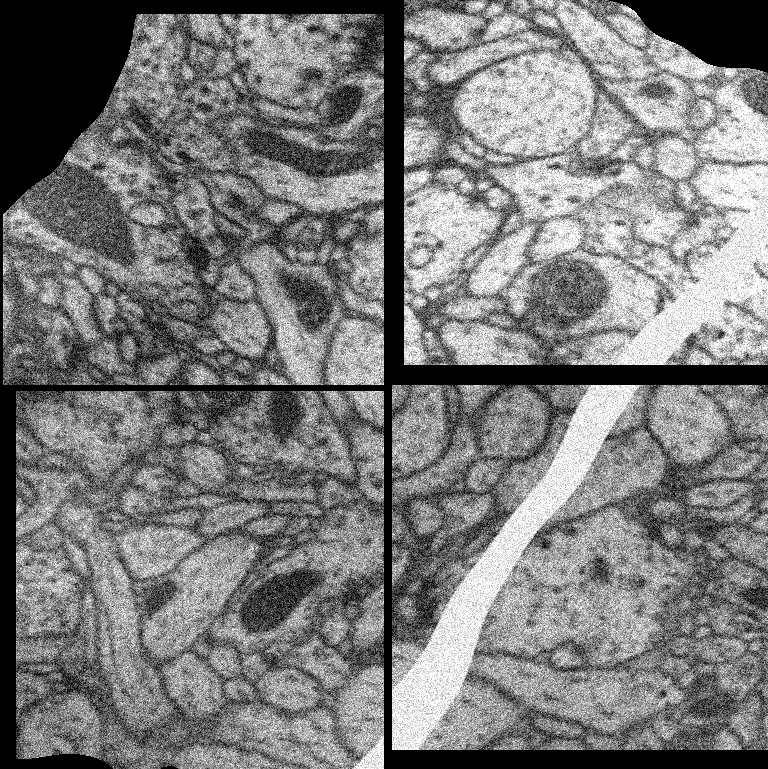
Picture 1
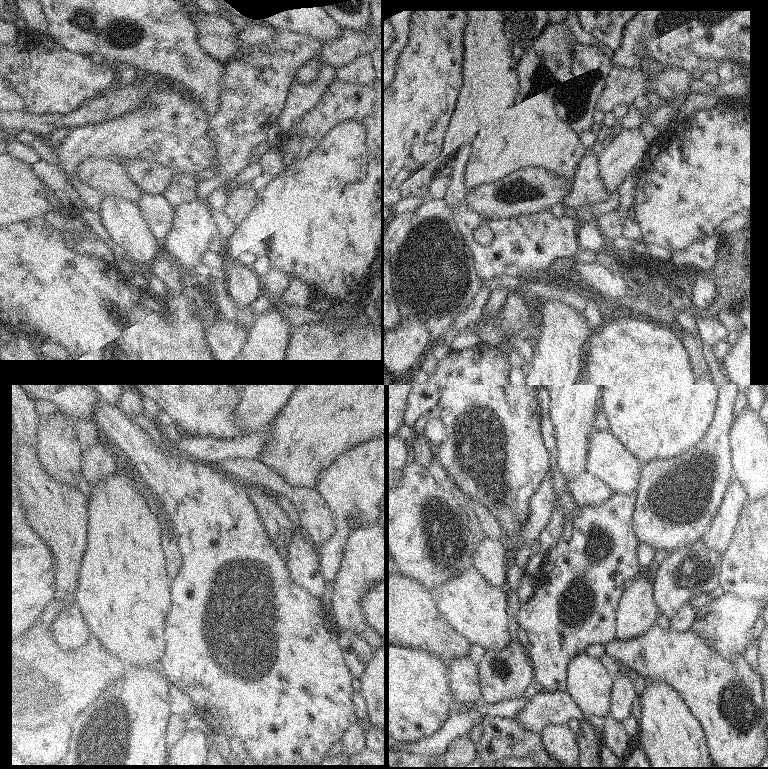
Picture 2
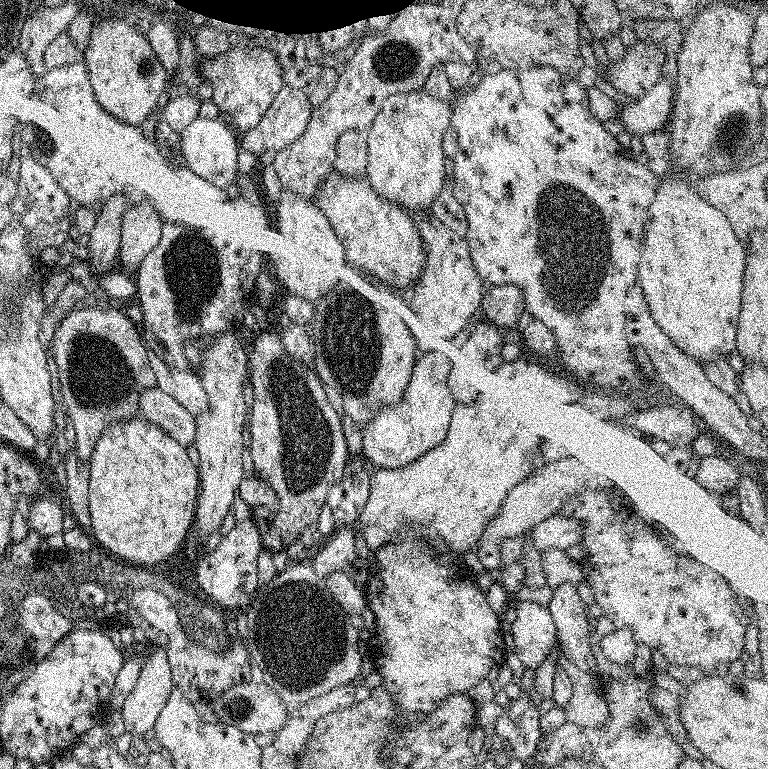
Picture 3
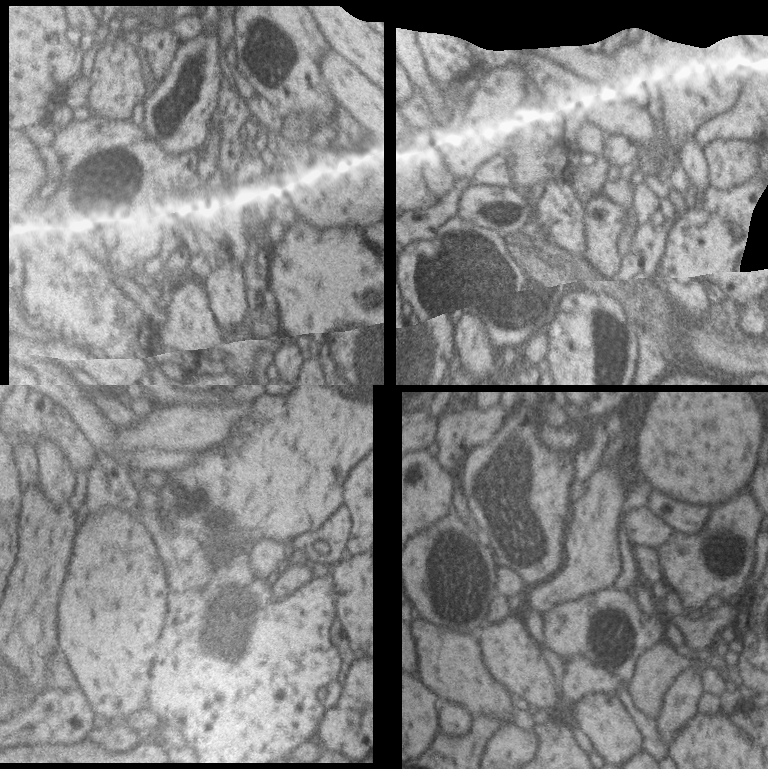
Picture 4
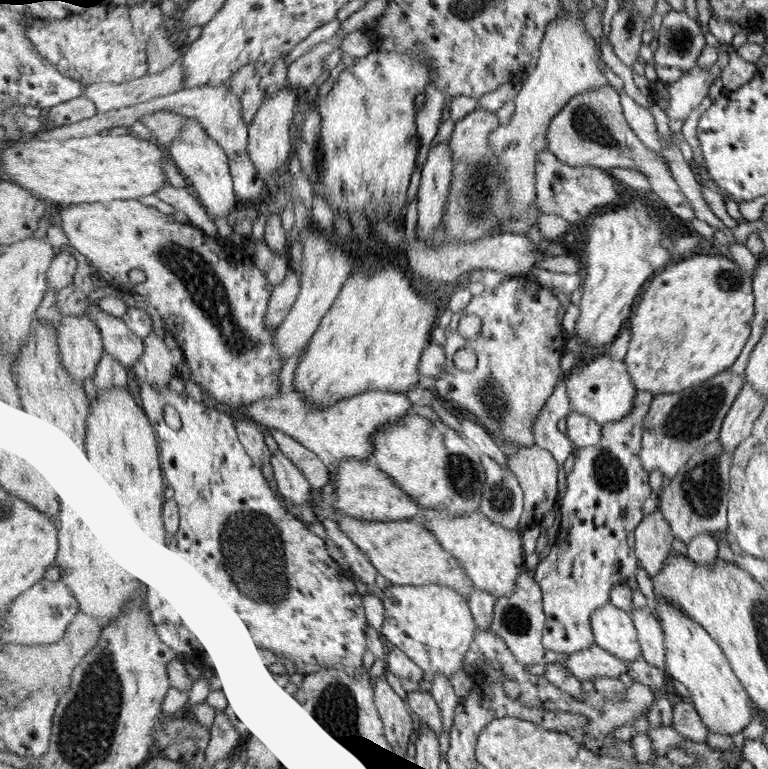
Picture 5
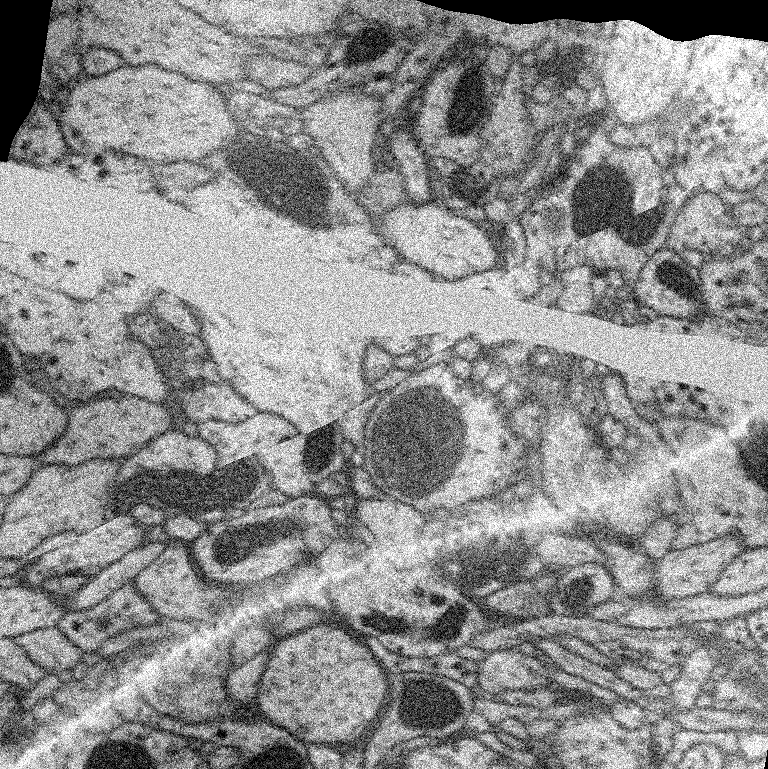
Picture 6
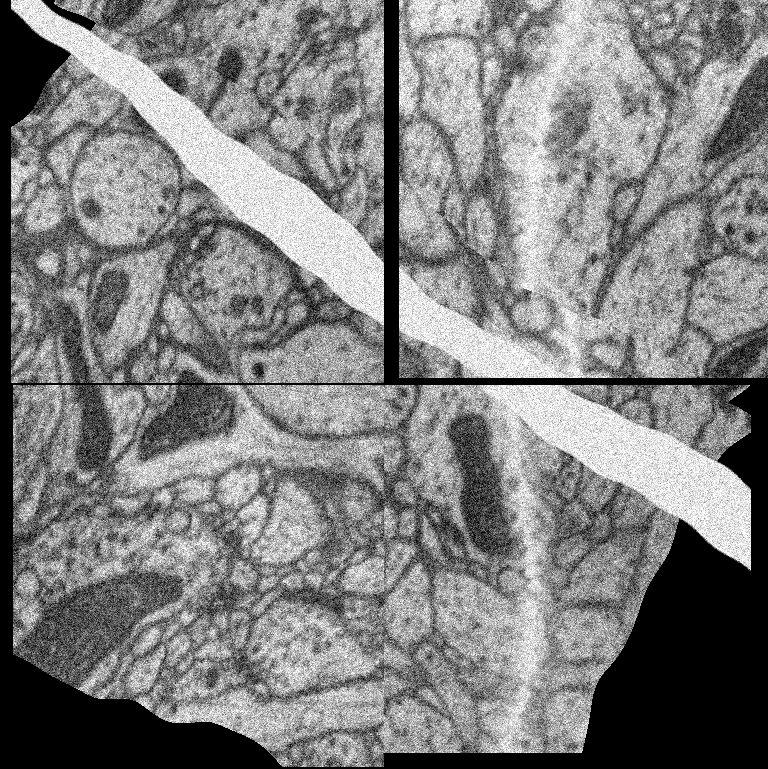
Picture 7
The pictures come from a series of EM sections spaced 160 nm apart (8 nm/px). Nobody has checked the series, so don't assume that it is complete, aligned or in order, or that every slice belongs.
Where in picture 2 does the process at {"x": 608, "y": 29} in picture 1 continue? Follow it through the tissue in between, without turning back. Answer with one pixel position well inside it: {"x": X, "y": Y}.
{"x": 720, "y": 536}

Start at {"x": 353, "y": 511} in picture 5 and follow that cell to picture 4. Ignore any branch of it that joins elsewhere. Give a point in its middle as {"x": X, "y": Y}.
{"x": 362, "y": 600}

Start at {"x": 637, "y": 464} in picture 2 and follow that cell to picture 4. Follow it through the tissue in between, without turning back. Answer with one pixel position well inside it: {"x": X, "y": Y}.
{"x": 690, "y": 519}

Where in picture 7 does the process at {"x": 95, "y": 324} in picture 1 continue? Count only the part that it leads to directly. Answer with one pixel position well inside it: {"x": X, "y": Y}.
{"x": 141, "y": 675}

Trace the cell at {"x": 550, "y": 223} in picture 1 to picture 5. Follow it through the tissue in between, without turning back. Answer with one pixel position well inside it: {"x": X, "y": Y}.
{"x": 584, "y": 431}

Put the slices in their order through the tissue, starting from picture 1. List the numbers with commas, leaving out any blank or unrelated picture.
1, 7, 5, 2, 3, 4, 6

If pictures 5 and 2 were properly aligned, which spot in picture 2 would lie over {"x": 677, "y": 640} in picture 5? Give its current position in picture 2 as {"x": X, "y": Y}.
{"x": 644, "y": 677}

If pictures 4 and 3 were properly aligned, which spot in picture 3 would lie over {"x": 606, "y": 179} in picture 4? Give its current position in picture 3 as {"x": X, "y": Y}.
{"x": 167, "y": 740}

